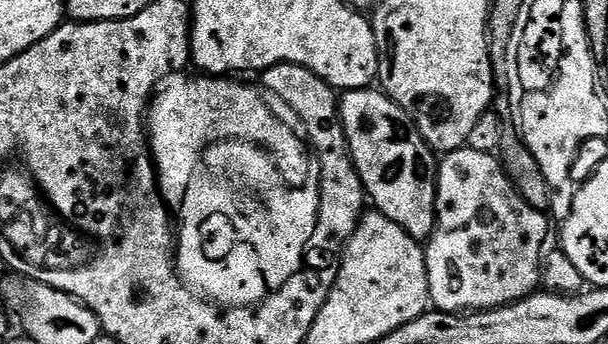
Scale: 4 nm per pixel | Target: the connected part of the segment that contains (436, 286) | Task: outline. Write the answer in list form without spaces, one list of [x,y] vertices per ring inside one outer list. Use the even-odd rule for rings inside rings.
[[[470,146],[459,147],[457,151],[447,152],[439,160],[438,174],[436,176],[436,228],[431,238],[427,240],[424,260],[428,270],[428,298],[431,306],[437,311],[454,311],[467,313],[469,311],[485,311],[502,305],[517,303],[519,299],[525,299],[533,295],[542,283],[542,260],[545,258],[544,242],[548,239],[548,223],[550,219],[545,212],[534,209],[524,198],[517,193],[516,186],[512,184],[504,172],[504,164],[491,151],[479,151]]]

